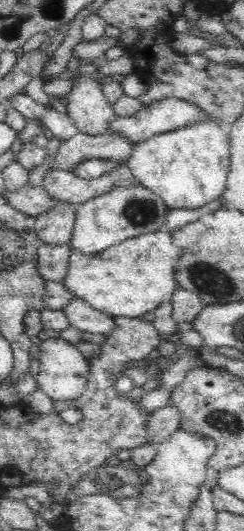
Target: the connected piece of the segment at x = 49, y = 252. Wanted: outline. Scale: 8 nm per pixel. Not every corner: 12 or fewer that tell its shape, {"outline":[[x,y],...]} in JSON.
{"outline":[[42,244],[37,271],[45,282],[68,272],[71,247]]}

